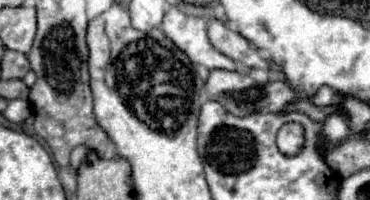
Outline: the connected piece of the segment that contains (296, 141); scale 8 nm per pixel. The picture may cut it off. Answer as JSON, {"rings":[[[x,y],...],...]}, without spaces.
{"rings":[[[296,122],[284,124],[284,126],[278,130],[276,144],[278,144],[278,150],[280,150],[284,156],[296,156],[298,152],[302,152],[304,128],[302,128],[300,124],[296,124]]]}

